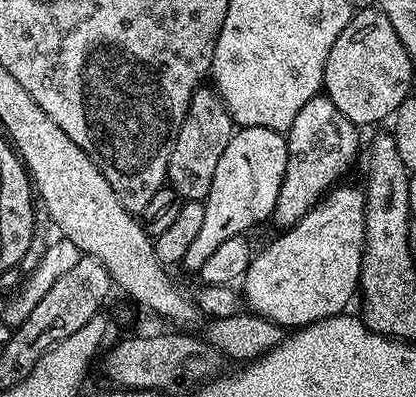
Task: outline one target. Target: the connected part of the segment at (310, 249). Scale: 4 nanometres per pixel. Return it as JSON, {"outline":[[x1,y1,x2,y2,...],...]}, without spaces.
{"outline":[[336,185,293,227,286,228,264,251,256,250,241,280,241,295,254,314,273,321,284,329,307,327,330,315,348,310,351,298,360,290,363,242,365,241,366,197,364,188]]}

